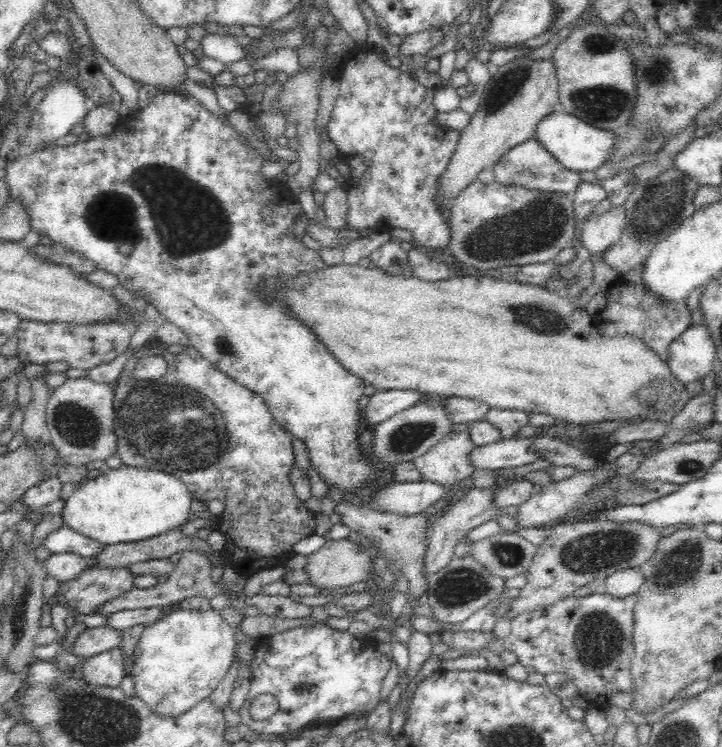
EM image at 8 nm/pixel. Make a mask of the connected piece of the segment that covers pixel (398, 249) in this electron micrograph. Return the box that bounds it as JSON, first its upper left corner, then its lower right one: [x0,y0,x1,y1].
[362,239,414,276]

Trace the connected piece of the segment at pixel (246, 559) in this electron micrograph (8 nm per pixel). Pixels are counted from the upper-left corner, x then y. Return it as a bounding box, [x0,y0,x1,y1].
[113,346,316,578]

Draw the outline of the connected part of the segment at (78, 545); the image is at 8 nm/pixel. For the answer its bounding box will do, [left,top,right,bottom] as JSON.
[42,524,103,556]

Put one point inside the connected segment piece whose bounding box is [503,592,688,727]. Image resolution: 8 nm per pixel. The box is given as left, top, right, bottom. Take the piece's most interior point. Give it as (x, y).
(589, 640)

